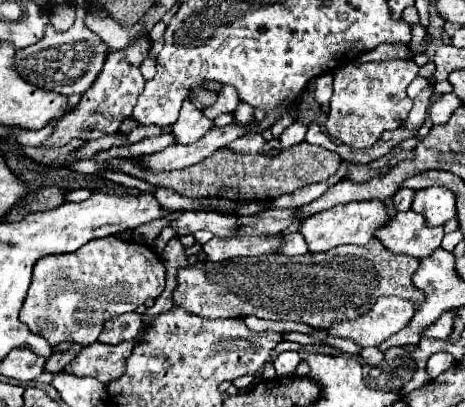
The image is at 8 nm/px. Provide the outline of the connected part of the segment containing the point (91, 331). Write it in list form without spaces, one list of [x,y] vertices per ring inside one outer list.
[[[101,237],[85,243],[85,247],[65,253],[47,255],[35,263],[33,283],[21,307],[19,319],[37,335],[43,335],[53,347],[63,341],[91,345],[97,341],[105,321],[135,311],[147,299],[157,299],[165,289],[165,265],[151,247],[137,241],[121,241],[117,237]]]

